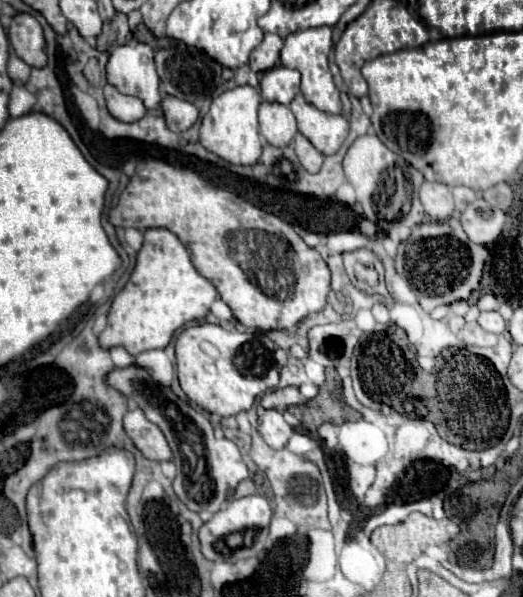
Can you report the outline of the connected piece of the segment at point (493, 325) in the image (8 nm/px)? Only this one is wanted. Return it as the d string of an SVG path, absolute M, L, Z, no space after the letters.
M492 311L492 313L480 313L478 323L480 323L482 329L492 331L492 333L496 333L496 331L500 329L500 325L502 325L502 333L506 331L506 323L504 323L504 319L502 319L498 313L494 313L494 311Z

